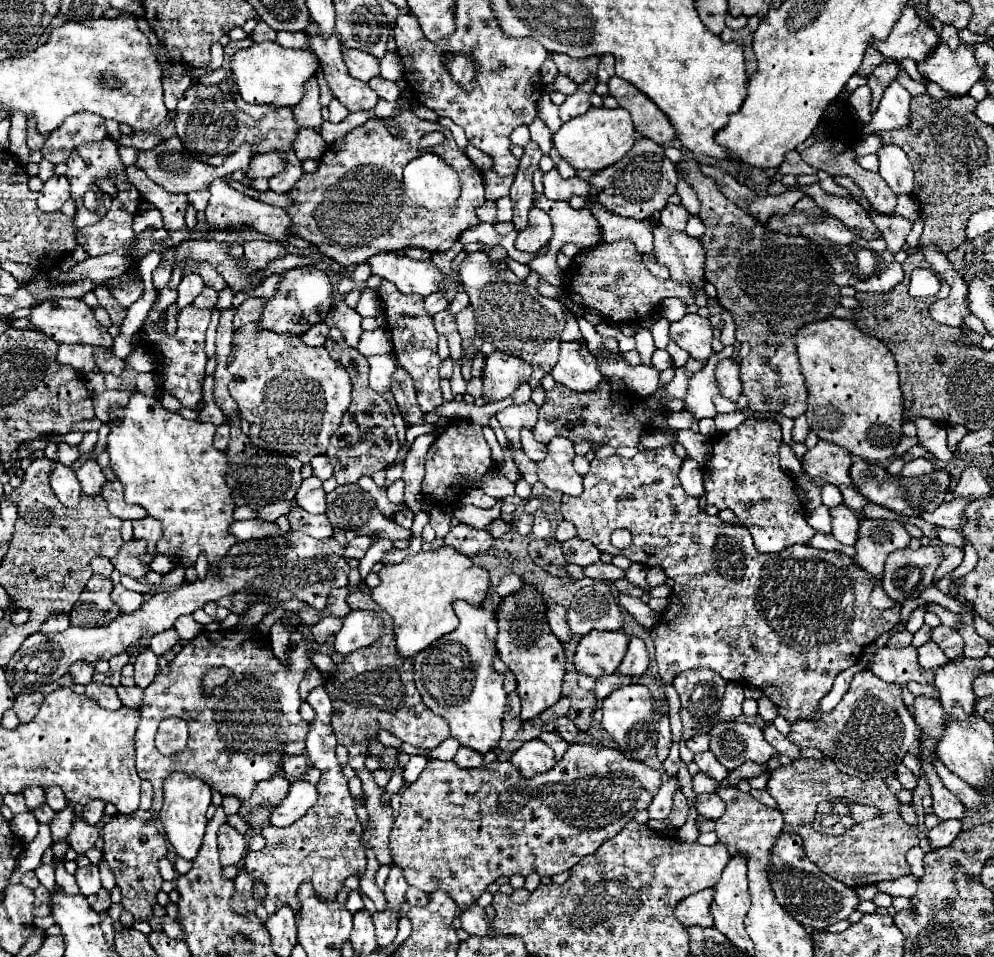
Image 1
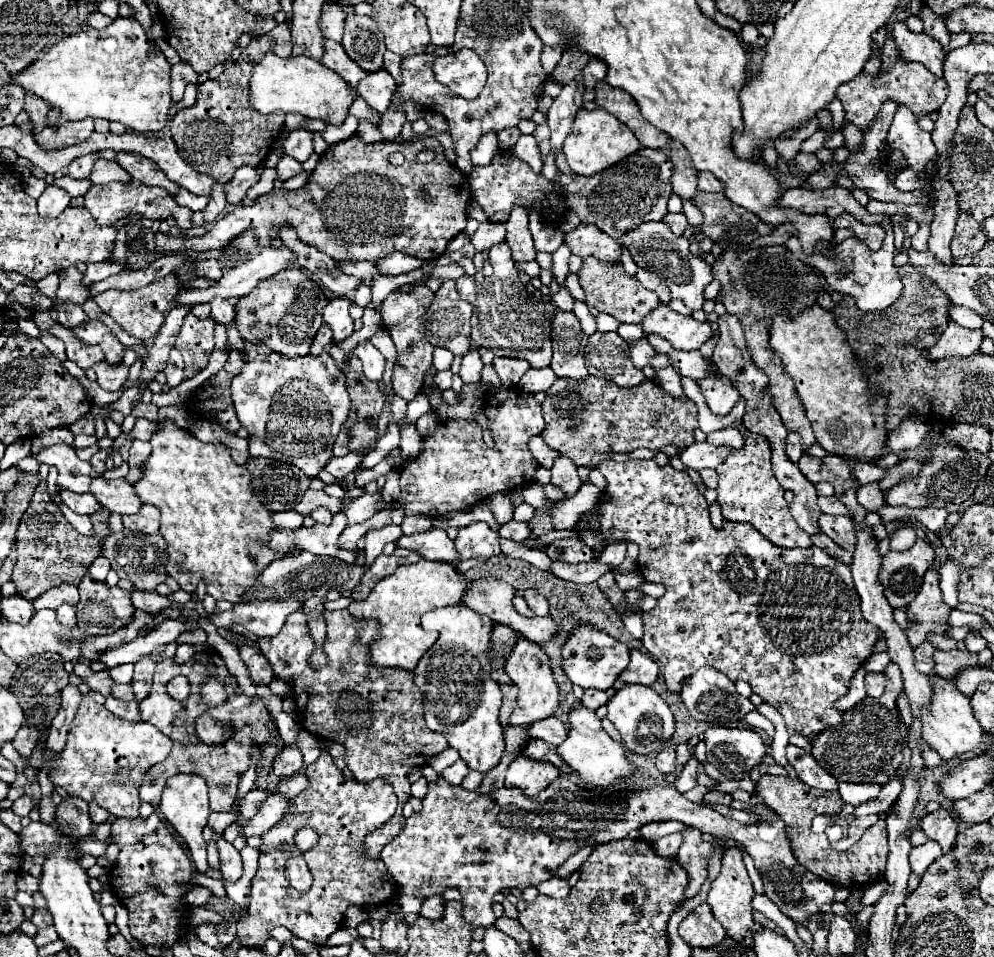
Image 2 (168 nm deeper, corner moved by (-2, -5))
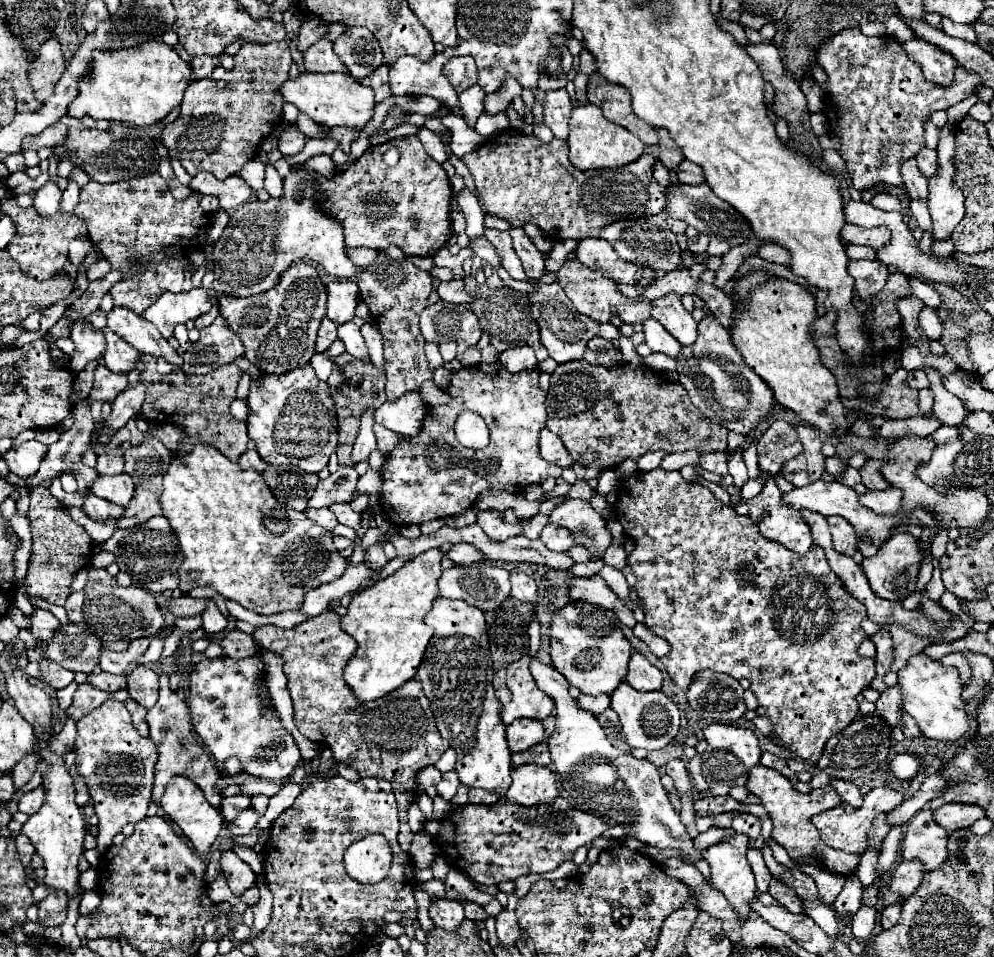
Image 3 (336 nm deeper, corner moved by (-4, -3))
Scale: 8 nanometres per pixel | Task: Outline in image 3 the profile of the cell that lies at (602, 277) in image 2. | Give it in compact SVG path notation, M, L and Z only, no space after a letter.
M568 259L560 271L558 271L558 283L562 285L562 289L566 291L566 295L570 297L570 301L574 303L576 311L598 321L598 323L610 323L612 315L618 315L624 323L642 323L648 317L652 317L652 301L650 299L630 299L624 297L622 291L618 289L618 283L604 277L600 271L594 271L586 265L582 265L578 259Z

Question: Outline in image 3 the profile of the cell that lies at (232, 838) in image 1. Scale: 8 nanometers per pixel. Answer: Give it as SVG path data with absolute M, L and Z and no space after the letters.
M230 849L222 851L220 867L222 867L222 873L224 873L224 877L228 881L228 887L232 889L234 895L242 895L242 891L254 887L256 873L234 851L230 851Z

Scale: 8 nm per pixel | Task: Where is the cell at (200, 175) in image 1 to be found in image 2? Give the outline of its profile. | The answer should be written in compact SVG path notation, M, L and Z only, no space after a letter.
M118 151L114 161L118 161L118 165L122 169L126 169L132 179L142 181L144 185L160 185L170 195L176 195L180 189L174 181L166 179L164 171L156 163L150 163L150 159L146 159L142 155L126 155L126 151Z

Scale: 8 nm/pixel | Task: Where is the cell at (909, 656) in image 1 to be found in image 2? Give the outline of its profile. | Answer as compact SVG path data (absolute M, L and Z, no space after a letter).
M870 673L866 675L866 695L868 697L880 697L884 691L886 677L882 673Z

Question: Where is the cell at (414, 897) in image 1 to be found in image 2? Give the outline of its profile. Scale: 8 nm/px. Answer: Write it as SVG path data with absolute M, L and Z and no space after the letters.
M436 895L436 897L430 897L430 899L424 899L424 903L422 903L422 911L420 911L420 917L430 919L430 921L442 919L442 915L444 915L444 907L446 907L446 899L444 899L442 895Z

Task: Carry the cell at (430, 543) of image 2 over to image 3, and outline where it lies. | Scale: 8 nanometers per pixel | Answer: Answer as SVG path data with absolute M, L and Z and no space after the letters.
M458 543L452 545L452 549L448 553L444 553L450 561L454 561L456 565L472 565L476 561L484 559L484 553L480 553L474 545L470 543Z

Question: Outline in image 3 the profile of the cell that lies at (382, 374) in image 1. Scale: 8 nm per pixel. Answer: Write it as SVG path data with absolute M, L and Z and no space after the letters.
M348 323L348 325L340 325L338 327L338 337L344 341L346 345L346 351L352 353L352 357L356 359L368 359L368 347L364 343L364 337L360 333L360 329L354 325L354 323Z

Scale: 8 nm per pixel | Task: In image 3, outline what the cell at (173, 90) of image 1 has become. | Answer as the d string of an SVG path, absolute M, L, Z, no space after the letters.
M194 57L188 65L192 69L192 79L204 79L210 77L214 67L220 63L220 59L212 59L212 57Z

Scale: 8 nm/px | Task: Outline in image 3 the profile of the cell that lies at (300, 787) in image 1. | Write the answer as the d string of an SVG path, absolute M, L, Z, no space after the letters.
M250 807L248 811L240 813L234 821L230 821L230 823L228 823L228 829L230 829L230 833L232 833L232 835L248 835L248 833L256 827L258 819L260 819L258 811Z

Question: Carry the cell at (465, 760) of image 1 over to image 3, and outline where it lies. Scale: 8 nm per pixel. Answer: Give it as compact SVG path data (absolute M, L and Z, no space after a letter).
M448 771L442 775L442 781L436 785L436 789L438 789L438 795L442 795L446 801L450 801L456 795L458 785L460 785L458 775L454 771Z

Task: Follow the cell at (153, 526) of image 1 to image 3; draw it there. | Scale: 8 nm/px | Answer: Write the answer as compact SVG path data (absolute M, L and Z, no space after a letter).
M148 435L144 443L132 445L124 453L124 473L128 473L134 479L136 493L134 493L130 505L126 507L124 517L118 519L118 527L136 527L136 525L142 525L142 523L146 523L148 519L152 519L156 515L162 515L162 509L158 505L158 497L162 493L162 477L164 477L170 461L172 461L170 451L162 445L160 439L156 439L152 435Z

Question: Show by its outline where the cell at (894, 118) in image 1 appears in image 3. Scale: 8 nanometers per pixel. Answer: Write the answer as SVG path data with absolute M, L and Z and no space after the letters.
M920 149L918 155L916 155L916 161L918 161L918 167L922 171L922 175L926 177L932 177L932 173L936 173L938 169L938 163L936 163L936 149Z

